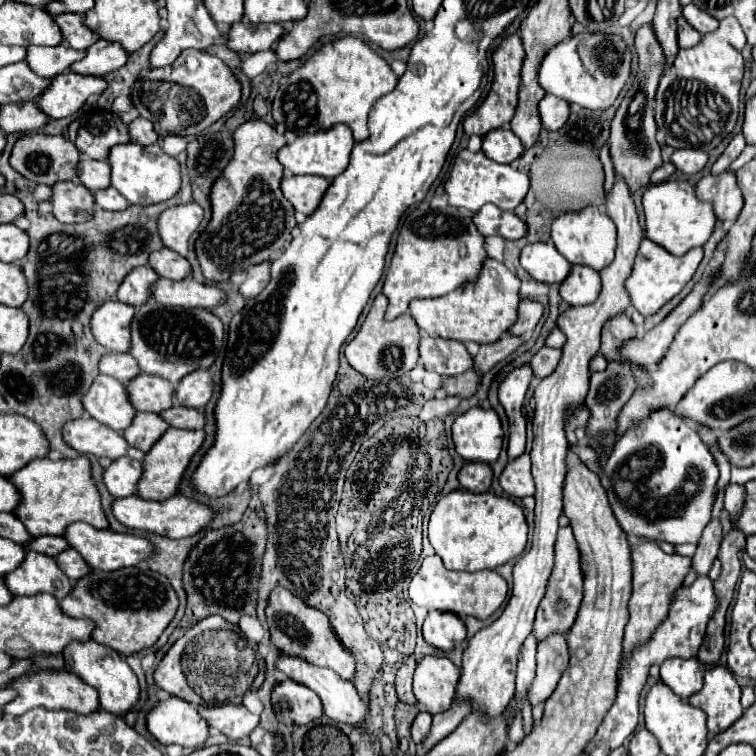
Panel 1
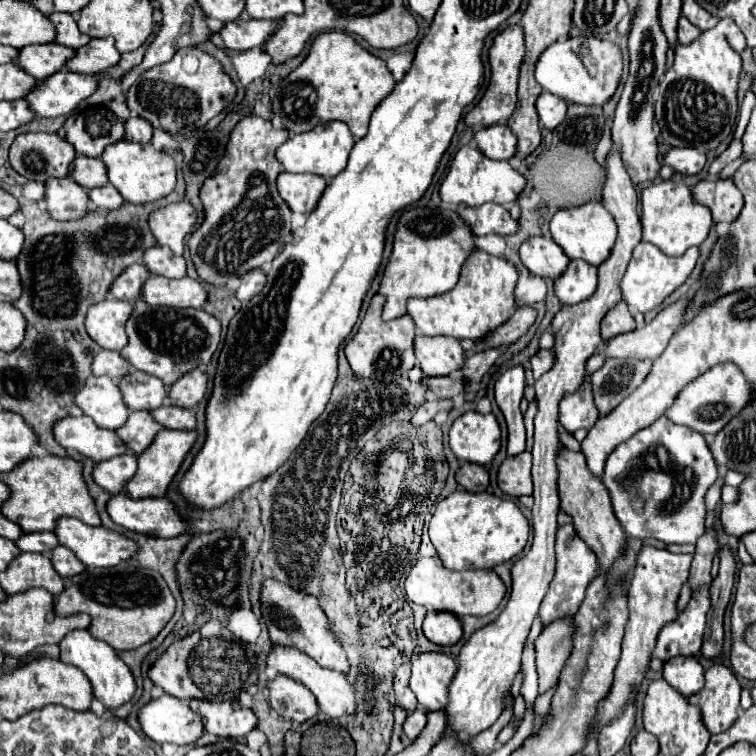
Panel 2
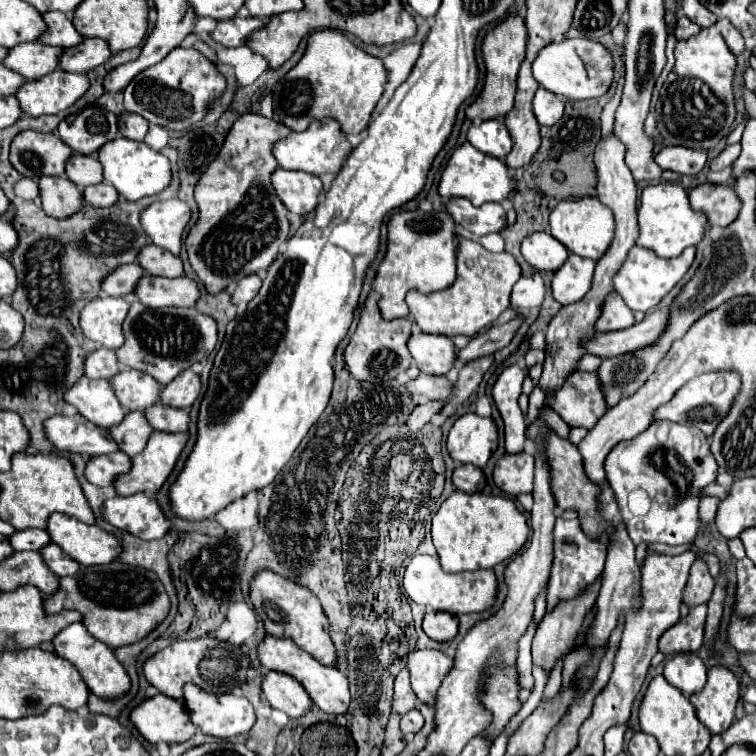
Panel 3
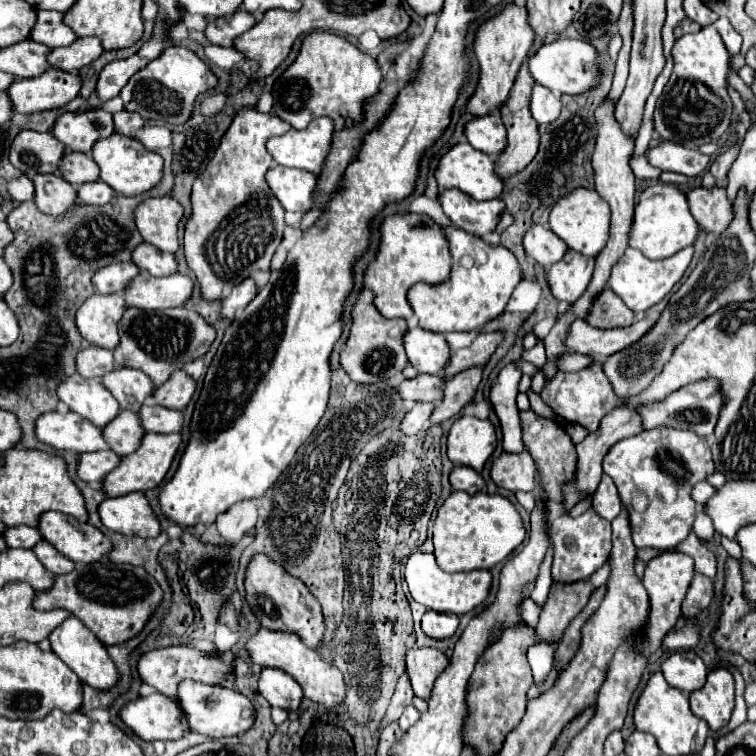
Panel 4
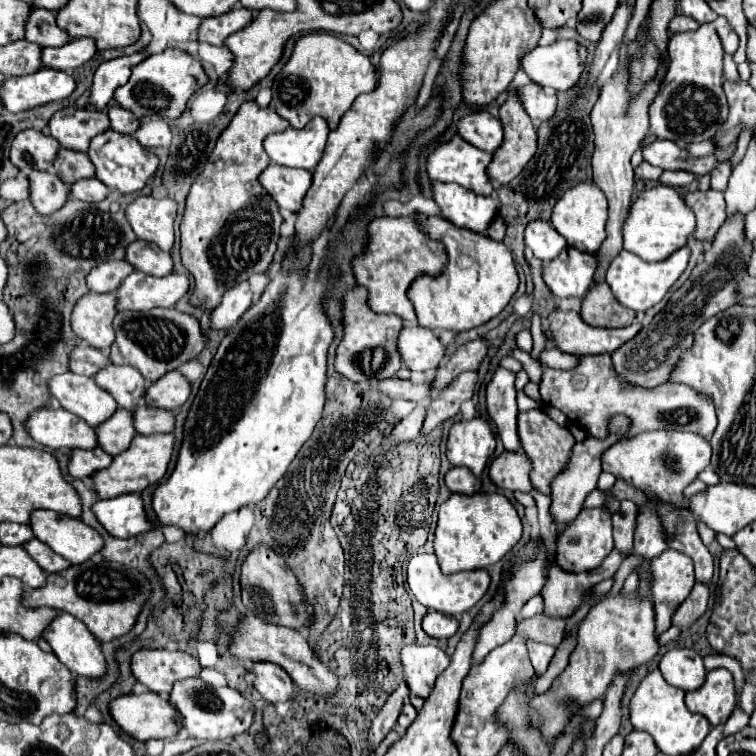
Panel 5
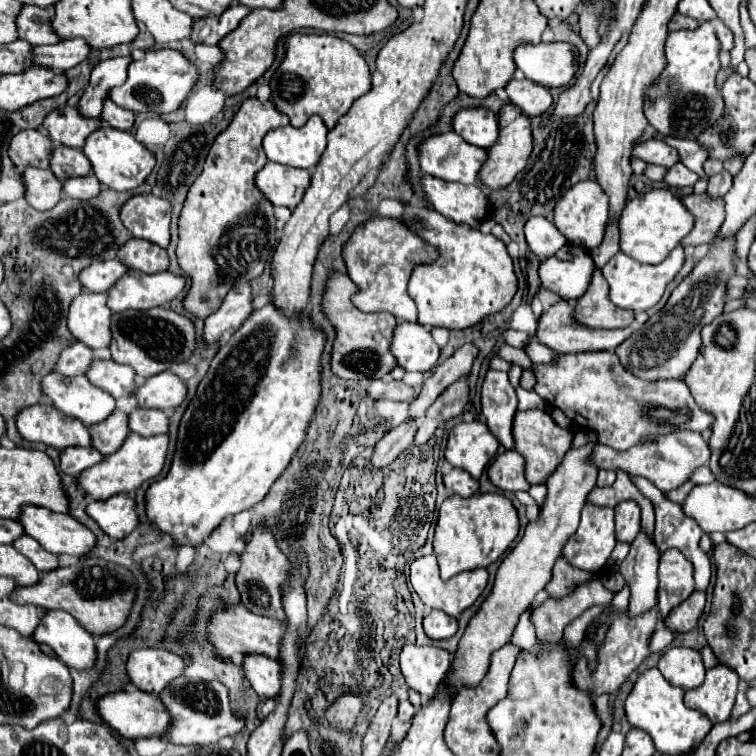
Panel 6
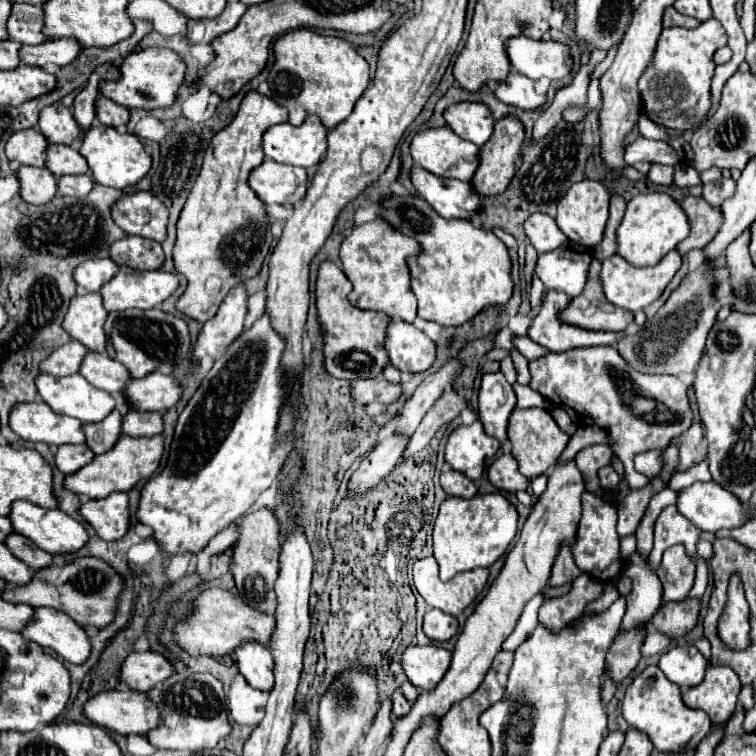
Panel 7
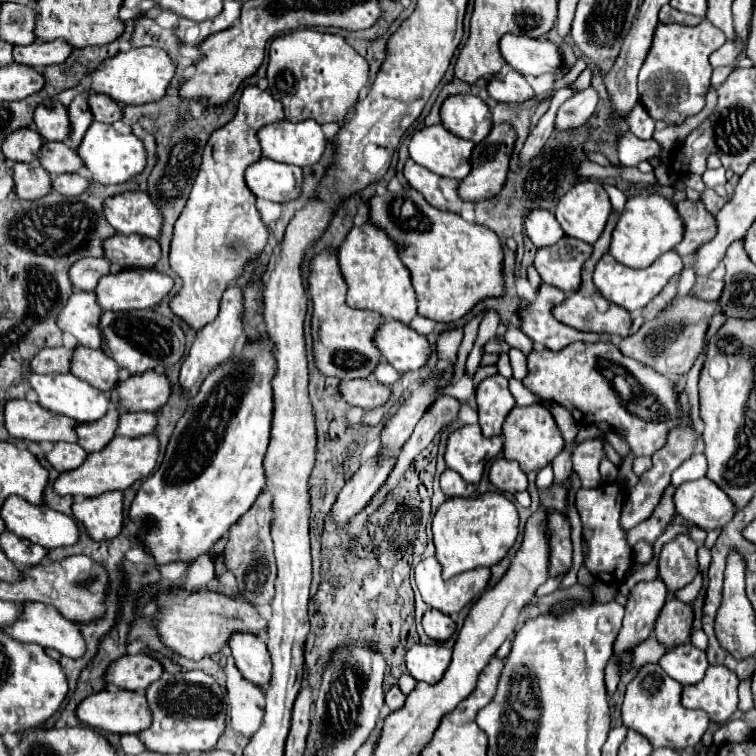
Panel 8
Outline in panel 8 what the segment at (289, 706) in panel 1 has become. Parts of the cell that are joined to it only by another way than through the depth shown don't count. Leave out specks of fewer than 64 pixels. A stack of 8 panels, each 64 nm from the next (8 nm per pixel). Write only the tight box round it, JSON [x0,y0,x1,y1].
[230,634,272,688]

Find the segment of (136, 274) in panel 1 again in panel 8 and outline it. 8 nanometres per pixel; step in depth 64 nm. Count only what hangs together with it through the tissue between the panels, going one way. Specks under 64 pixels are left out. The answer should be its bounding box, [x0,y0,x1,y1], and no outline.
[70,258,110,292]

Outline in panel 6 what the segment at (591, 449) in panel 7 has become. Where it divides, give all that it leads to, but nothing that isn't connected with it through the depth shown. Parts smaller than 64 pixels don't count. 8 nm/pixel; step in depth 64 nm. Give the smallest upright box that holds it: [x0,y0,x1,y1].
[594,430,710,494]

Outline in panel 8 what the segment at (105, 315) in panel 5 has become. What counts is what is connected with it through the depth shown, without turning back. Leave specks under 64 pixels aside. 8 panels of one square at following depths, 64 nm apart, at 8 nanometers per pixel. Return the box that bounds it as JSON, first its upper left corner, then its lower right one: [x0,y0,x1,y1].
[58,292,102,350]

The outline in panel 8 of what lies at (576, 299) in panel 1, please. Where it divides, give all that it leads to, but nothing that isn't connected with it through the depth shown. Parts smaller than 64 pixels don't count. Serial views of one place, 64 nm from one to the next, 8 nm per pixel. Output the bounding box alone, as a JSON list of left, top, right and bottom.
[534,236,592,294]

